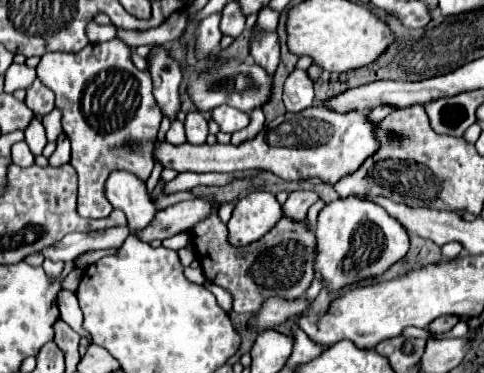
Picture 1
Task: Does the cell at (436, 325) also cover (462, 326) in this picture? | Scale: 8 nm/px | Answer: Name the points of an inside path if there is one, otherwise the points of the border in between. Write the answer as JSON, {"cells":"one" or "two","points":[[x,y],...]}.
{"cells":"two","points":[[433,333],[443,334],[449,332],[462,319]]}

